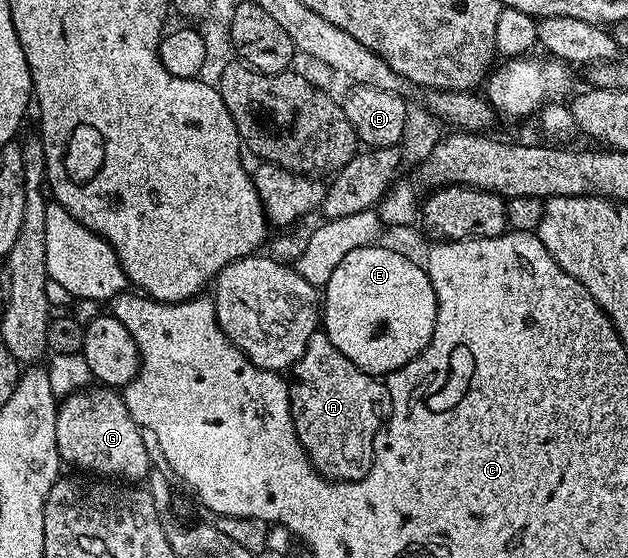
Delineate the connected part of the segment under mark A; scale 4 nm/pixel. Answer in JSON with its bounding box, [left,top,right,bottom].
[289,329,393,481]

